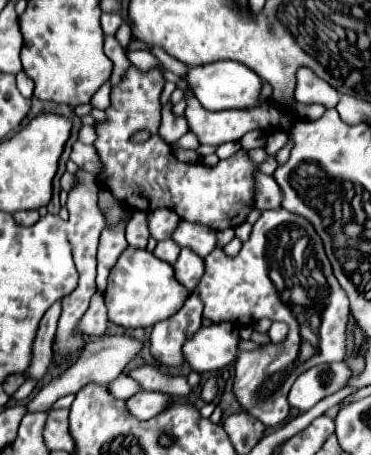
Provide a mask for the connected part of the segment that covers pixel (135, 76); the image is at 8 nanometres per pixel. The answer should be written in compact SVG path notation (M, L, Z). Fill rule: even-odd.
M131 66L121 84L111 90L111 108L107 110L107 120L97 122L95 126L95 148L103 162L101 176L107 178L107 188L131 210L151 212L157 208L171 208L181 220L193 220L213 230L225 230L243 224L247 214L253 210L253 172L257 170L257 164L249 162L245 150L239 150L227 160L219 160L219 164L213 168L201 162L179 162L173 156L171 146L157 134L161 122L159 94L163 84L165 80L159 70L139 72L135 66ZM137 130L149 130L151 138L143 144L133 144L131 136Z

